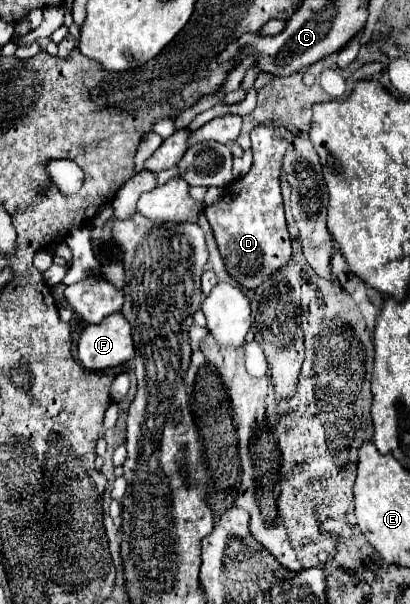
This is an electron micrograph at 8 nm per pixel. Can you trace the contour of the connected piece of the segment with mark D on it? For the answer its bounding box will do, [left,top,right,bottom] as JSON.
[204,125,292,289]

